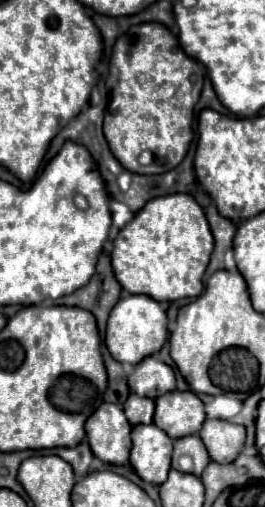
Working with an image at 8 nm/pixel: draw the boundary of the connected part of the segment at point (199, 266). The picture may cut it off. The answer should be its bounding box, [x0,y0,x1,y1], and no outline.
[110,194,214,302]

